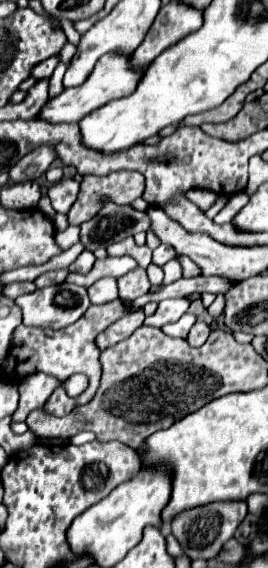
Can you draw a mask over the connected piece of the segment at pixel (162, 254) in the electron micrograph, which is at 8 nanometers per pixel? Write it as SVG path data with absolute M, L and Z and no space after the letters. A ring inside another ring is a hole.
M162 243L158 249L154 249L154 257L152 257L152 261L154 261L156 265L162 267L162 265L164 265L166 261L170 261L172 257L178 257L176 251L172 251L172 247L168 247L168 245Z

